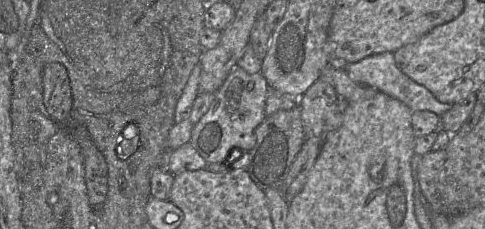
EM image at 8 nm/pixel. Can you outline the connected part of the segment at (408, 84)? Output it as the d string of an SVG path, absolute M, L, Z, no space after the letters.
M383 52L368 56L356 63L346 64L343 69L347 72L351 80L377 89L401 101L413 112L430 111L441 117L452 107L450 104L439 102L427 88L406 76L396 65L392 52Z

